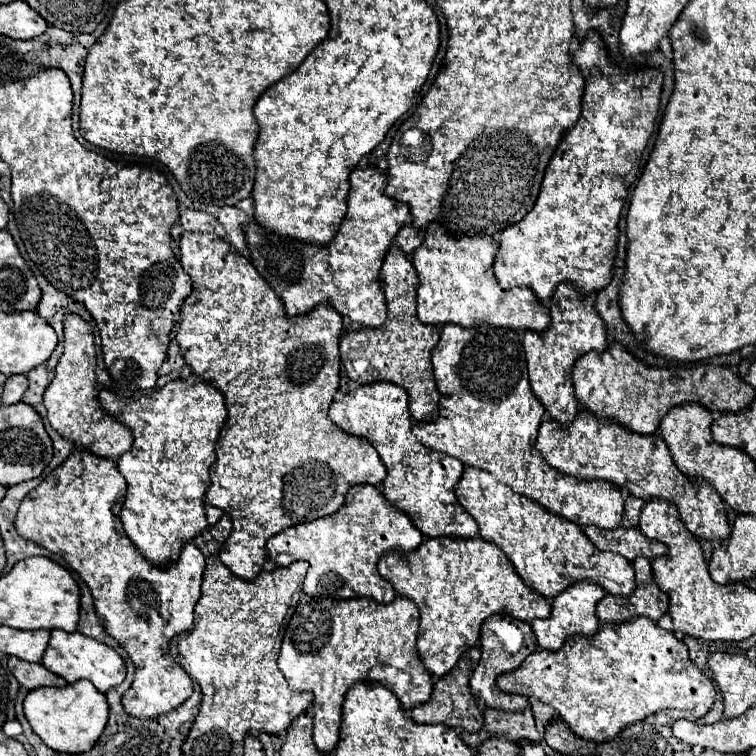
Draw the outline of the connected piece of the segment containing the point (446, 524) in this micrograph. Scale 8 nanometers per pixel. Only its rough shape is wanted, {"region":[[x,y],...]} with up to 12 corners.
{"region":[[399,384],[355,388],[329,408],[367,438],[385,498],[425,538],[477,538],[455,498],[463,464],[411,432]]}

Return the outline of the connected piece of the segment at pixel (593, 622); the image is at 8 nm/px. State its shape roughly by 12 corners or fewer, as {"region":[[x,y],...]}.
{"region":[[591,580],[555,596],[551,616],[531,622],[537,646],[599,628],[605,590]]}

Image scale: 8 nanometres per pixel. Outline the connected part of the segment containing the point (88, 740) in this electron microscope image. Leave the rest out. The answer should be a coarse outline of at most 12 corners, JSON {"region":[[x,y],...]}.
{"region":[[89,680],[31,690],[35,734],[81,754],[107,724],[107,700]]}

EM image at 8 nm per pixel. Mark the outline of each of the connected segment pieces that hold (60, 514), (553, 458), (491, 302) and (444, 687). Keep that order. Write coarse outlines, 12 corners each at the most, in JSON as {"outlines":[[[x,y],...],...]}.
{"outlines":[[[77,448],[25,496],[15,530],[67,560],[137,668],[155,718],[193,692],[169,654],[205,558],[147,564],[119,520],[117,462]],[[581,410],[541,422],[553,468],[677,502],[697,538],[731,532],[721,496],[659,434]],[[427,226],[413,252],[423,324],[541,332],[531,288],[503,290],[493,236]],[[479,646],[463,652],[439,678],[425,704],[411,710],[419,724],[477,732],[483,714],[469,688]]]}

